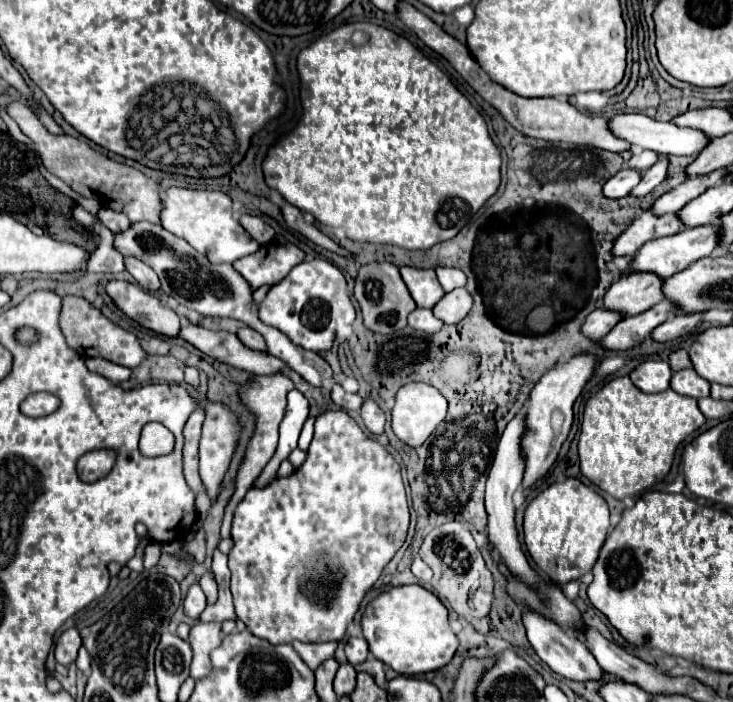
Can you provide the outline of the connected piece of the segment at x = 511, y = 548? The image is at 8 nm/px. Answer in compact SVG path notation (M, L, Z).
M519 414L517 418L513 418L507 424L507 428L505 428L501 440L499 440L497 454L495 454L495 460L493 460L489 478L487 478L485 508L487 508L487 516L489 516L489 524L487 524L489 540L491 540L493 548L497 550L497 554L501 558L501 564L507 566L517 578L521 578L529 586L535 586L535 584L539 584L539 574L527 564L527 558L521 552L521 546L519 546L519 540L517 540L517 530L515 530L515 520L513 520L515 518L513 494L521 486L521 476L523 476L523 470L525 470L523 456L519 454L519 450L521 450L521 432L523 432L523 414Z

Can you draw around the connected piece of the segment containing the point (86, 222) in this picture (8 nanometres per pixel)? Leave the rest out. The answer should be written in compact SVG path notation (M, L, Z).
M75 206L71 212L73 212L73 218L75 218L79 224L83 224L83 226L95 226L95 218L93 218L87 210L83 210L81 206Z

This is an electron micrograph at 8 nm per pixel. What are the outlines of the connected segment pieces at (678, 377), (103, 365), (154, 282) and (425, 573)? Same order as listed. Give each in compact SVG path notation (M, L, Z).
M689 368L689 370L681 370L681 372L673 374L671 388L683 396L703 398L703 396L709 396L711 384L705 378L701 378L693 368Z
M87 358L87 368L95 374L101 374L103 378L119 384L123 380L127 380L131 376L131 370L125 368L125 366L119 366L119 364L113 364L109 360L99 360L99 358Z
M131 256L125 258L125 264L127 264L129 274L135 278L135 282L137 282L141 288L145 288L145 290L149 290L149 292L159 292L159 290L161 290L161 282L159 282L157 274L155 274L147 264L143 264L141 260L131 258Z
M417 556L415 560L413 560L413 564L411 564L411 572L413 572L413 576L419 580L419 582L429 582L431 580L431 568Z

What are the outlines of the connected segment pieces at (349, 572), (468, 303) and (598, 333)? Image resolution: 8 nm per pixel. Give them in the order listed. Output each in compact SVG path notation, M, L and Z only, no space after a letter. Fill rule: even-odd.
M345 410L323 412L321 416L317 416L315 436L307 450L305 462L291 476L275 478L265 488L251 486L235 510L233 528L231 528L235 546L229 552L229 570L231 570L231 594L235 600L237 618L247 624L249 632L269 640L271 644L289 644L293 640L301 640L301 642L331 642L331 640L337 642L337 640L341 640L349 622L353 620L365 592L377 582L383 568L389 564L389 560L395 556L395 552L403 546L407 528L409 528L409 506L407 506L407 496L405 496L399 464L395 462L395 458L387 452L387 448L383 444L369 438Z
M459 288L443 296L439 304L433 308L433 314L445 324L459 324L469 314L471 306L473 306L473 298L465 288Z
M599 308L585 318L581 326L581 334L593 342L599 342L609 330L613 330L615 324L617 324L617 316L613 316L613 312L601 312Z

